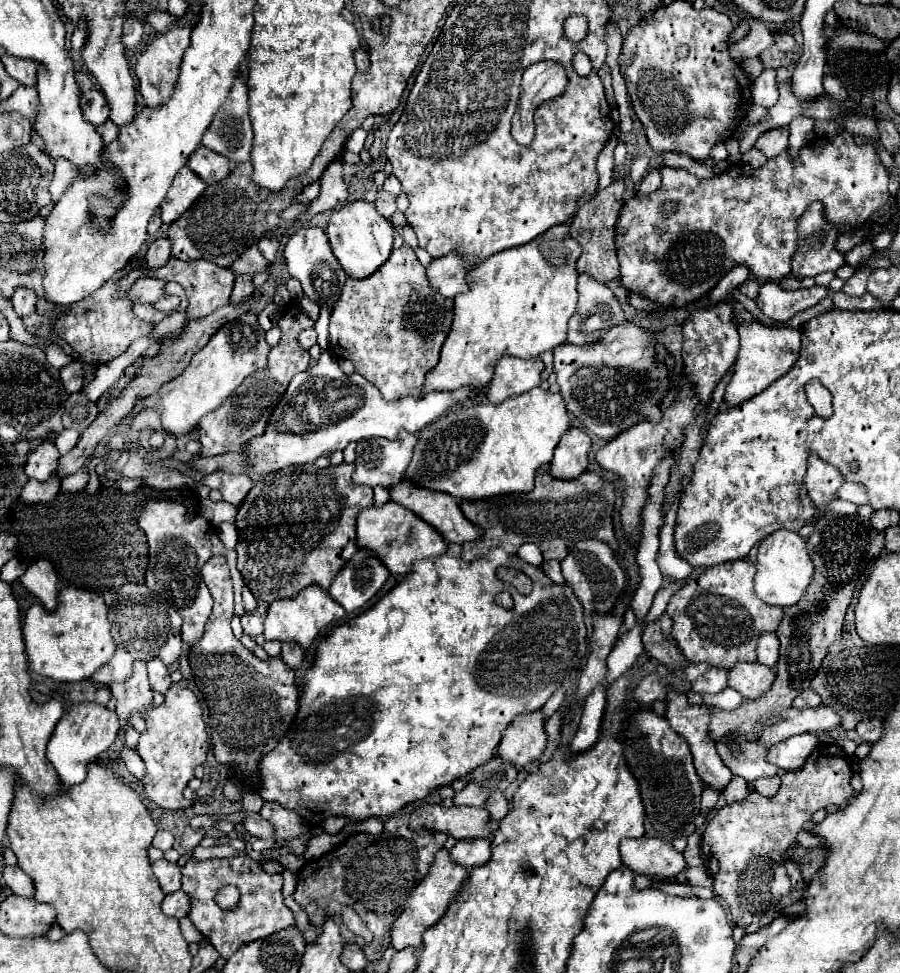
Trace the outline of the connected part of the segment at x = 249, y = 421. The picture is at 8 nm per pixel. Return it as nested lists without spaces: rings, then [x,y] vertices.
[[[292,304],[284,310],[282,318],[278,320],[278,328],[282,332],[282,338],[270,350],[266,368],[250,374],[242,382],[242,388],[238,388],[238,392],[234,392],[234,396],[230,396],[230,400],[222,408],[218,408],[202,418],[202,424],[198,426],[200,428],[200,444],[202,444],[200,456],[208,458],[208,456],[218,456],[218,454],[240,450],[242,444],[246,440],[250,440],[250,436],[258,436],[258,432],[264,432],[266,420],[270,418],[274,404],[278,404],[280,396],[286,392],[290,380],[298,372],[304,372],[308,368],[310,354],[300,348],[298,334],[306,328],[312,328],[312,326],[314,326],[314,320],[310,320],[310,316],[298,304]]]

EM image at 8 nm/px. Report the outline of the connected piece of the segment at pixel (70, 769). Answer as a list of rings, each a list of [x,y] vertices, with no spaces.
[[[74,704],[72,710],[60,718],[50,736],[46,756],[56,768],[58,780],[64,790],[74,784],[80,784],[86,778],[88,764],[108,750],[108,746],[116,740],[118,730],[120,722],[118,716],[114,716],[114,710],[108,710],[106,706],[100,704]]]

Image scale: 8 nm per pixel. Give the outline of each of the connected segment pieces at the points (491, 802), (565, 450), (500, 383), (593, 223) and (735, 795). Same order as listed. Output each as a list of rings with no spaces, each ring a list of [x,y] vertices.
[[[492,792],[484,804],[484,808],[490,812],[492,820],[502,820],[508,814],[508,800],[502,792]]]
[[[570,428],[554,450],[554,458],[550,462],[550,474],[558,480],[574,480],[588,466],[588,450],[590,438],[586,432],[578,428]]]
[[[502,358],[496,364],[494,378],[486,390],[486,398],[490,404],[502,404],[508,396],[520,394],[526,390],[532,390],[534,386],[540,386],[540,372],[544,370],[544,364],[540,358]]]
[[[612,182],[606,190],[602,190],[600,194],[596,194],[596,198],[592,198],[590,202],[582,204],[580,210],[576,212],[576,216],[570,222],[570,236],[582,246],[582,254],[576,262],[578,272],[586,272],[590,276],[594,276],[598,282],[606,284],[614,278],[620,276],[618,272],[618,258],[616,258],[616,246],[614,246],[614,226],[620,218],[620,210],[624,206],[622,194],[624,194],[624,182]]]
[[[734,776],[730,780],[730,784],[724,788],[722,796],[724,796],[726,802],[740,802],[740,800],[744,800],[748,796],[748,792],[750,792],[748,790],[748,782],[742,780],[742,778],[738,778],[738,776]]]

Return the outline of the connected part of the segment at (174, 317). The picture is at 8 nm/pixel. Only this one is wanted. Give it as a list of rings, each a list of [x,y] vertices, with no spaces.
[[[170,314],[166,316],[162,322],[158,322],[158,326],[154,328],[154,332],[150,334],[152,338],[158,338],[158,336],[166,336],[166,334],[176,334],[176,332],[182,332],[186,328],[186,318],[184,314]]]

